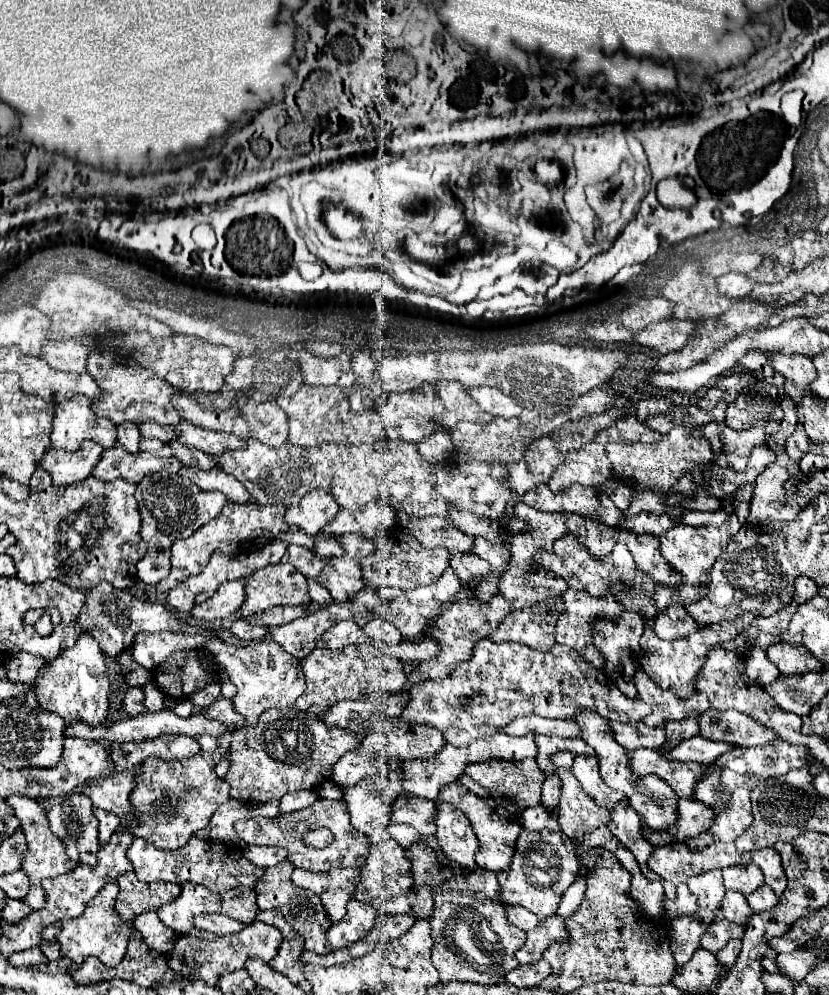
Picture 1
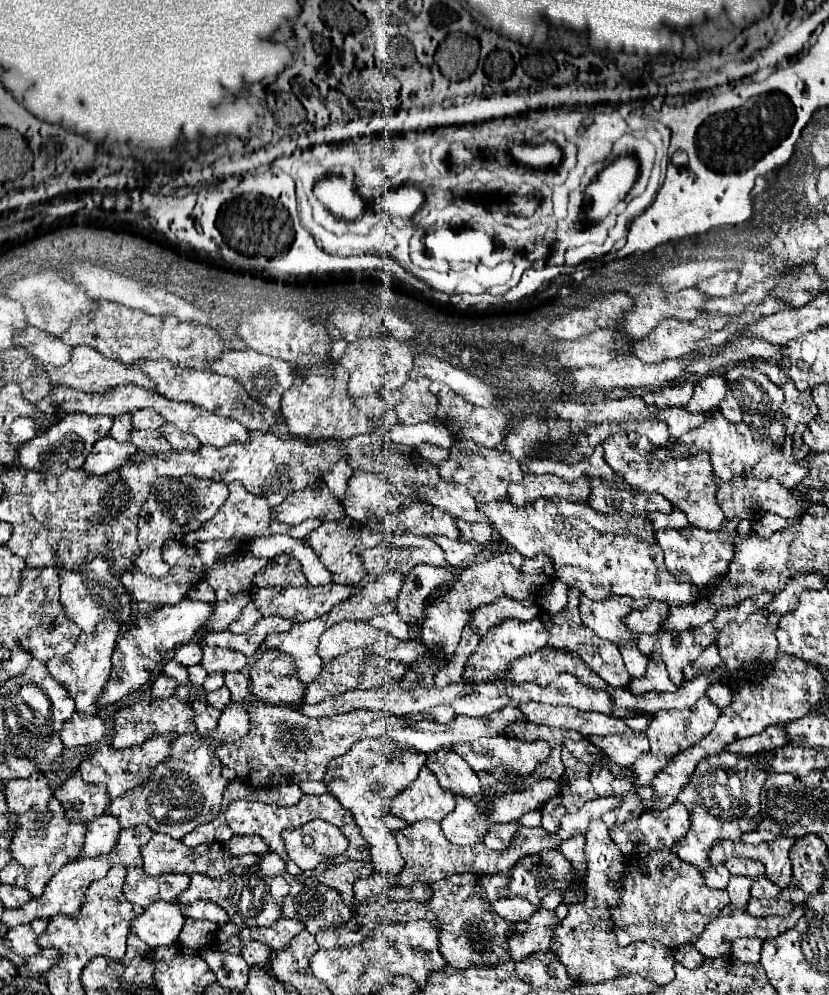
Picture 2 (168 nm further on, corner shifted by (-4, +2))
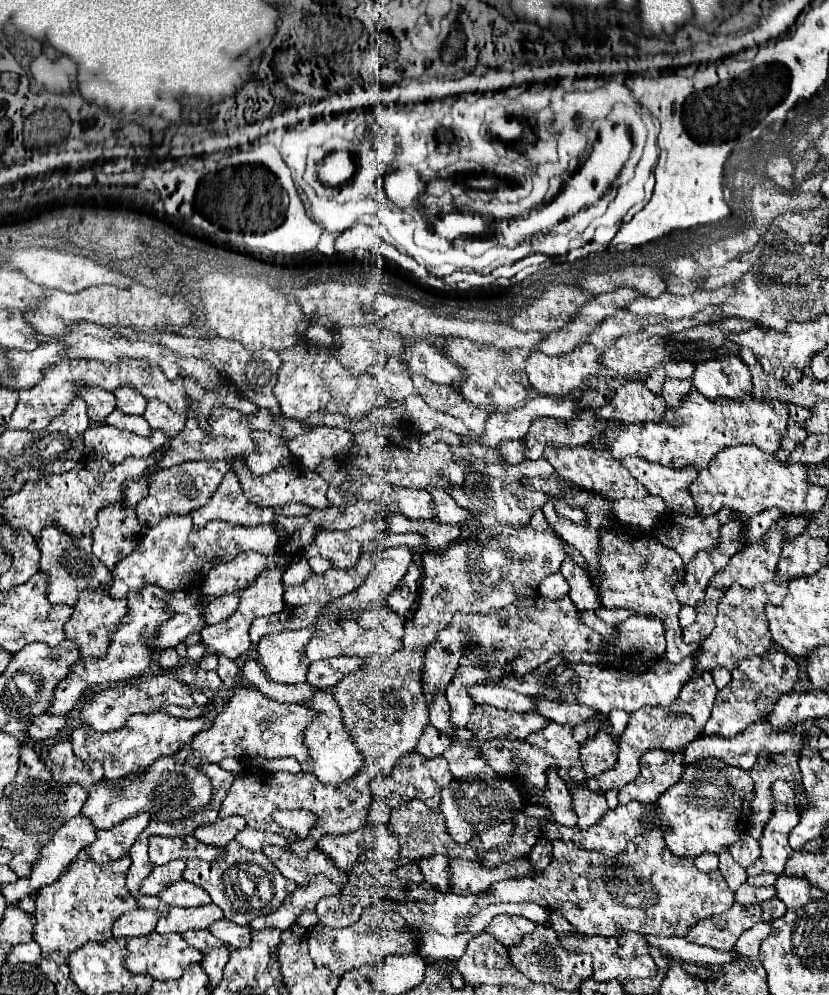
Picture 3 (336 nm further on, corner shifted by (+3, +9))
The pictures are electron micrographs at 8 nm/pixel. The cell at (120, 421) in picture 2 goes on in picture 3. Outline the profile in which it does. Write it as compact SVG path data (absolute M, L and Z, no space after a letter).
M80 387L78 397L82 397L88 405L88 417L94 423L102 423L108 413L116 409L116 399L114 393L102 389L102 387Z

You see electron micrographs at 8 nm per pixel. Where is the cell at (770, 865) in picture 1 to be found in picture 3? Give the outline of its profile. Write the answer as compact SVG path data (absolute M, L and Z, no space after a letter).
M778 779L772 785L772 797L774 797L772 817L764 827L764 835L760 839L762 853L756 863L749 867L749 876L762 872L780 875L786 859L794 853L788 843L788 833L800 821L800 811L796 805L796 785L798 781L786 781L786 779Z

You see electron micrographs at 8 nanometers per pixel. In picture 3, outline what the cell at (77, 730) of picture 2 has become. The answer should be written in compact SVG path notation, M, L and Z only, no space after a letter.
M40 715L28 725L28 739L30 741L44 741L44 739L54 739L56 733L64 731L68 727L68 717L58 717L58 715Z

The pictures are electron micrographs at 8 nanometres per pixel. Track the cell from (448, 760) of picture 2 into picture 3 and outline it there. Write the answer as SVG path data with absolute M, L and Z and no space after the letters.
M428 725L422 733L422 737L418 739L418 745L416 745L416 751L426 755L426 757L440 757L448 747L450 747L450 739L448 735L444 735L442 731L438 731L436 727Z

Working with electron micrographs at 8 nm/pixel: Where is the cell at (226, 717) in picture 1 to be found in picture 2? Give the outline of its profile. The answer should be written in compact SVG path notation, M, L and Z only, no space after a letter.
M225 686L207 694L207 704L213 706L213 708L217 708L217 710L223 710L229 700L231 700L231 694L229 694L229 690Z

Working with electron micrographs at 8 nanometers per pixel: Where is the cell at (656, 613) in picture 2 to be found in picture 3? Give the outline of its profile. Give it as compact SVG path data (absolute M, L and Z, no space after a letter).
M600 607L594 611L604 623L608 625L616 625L616 623L622 623L624 619L628 619L634 611L624 611L624 609L606 609L606 607Z

